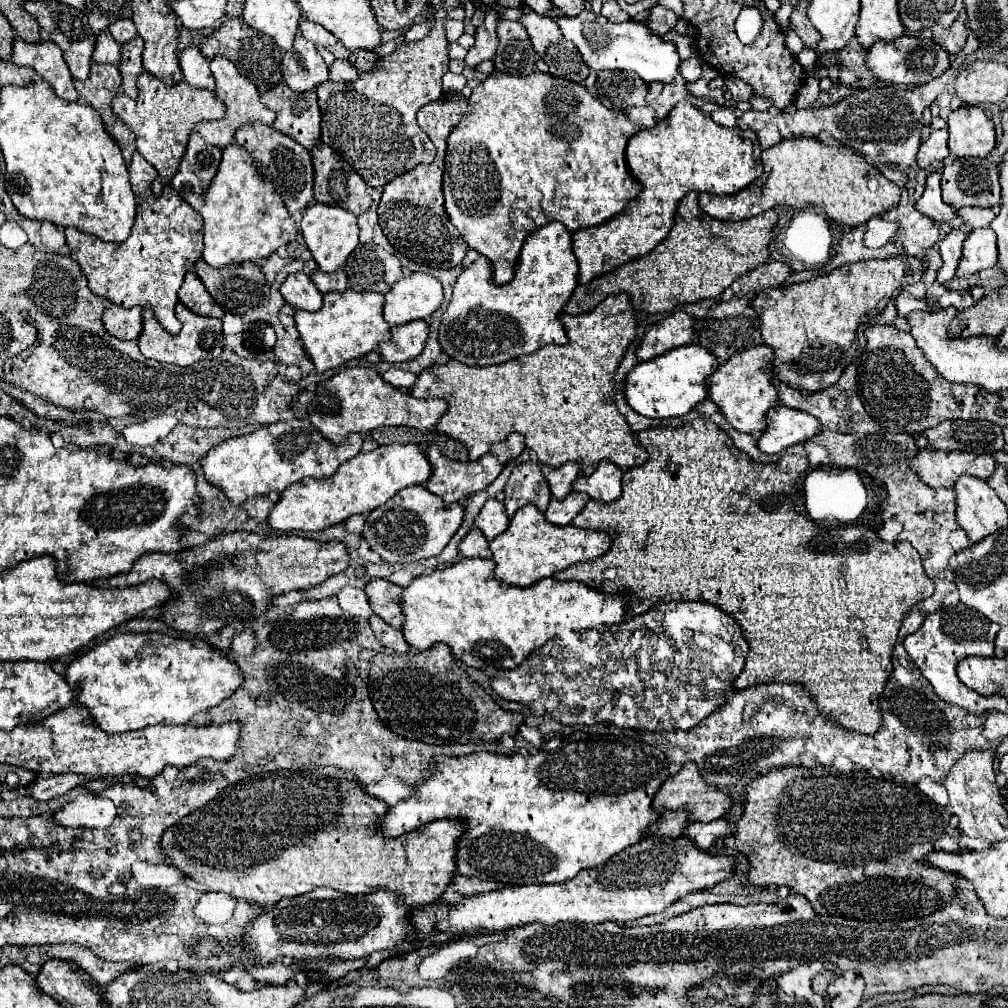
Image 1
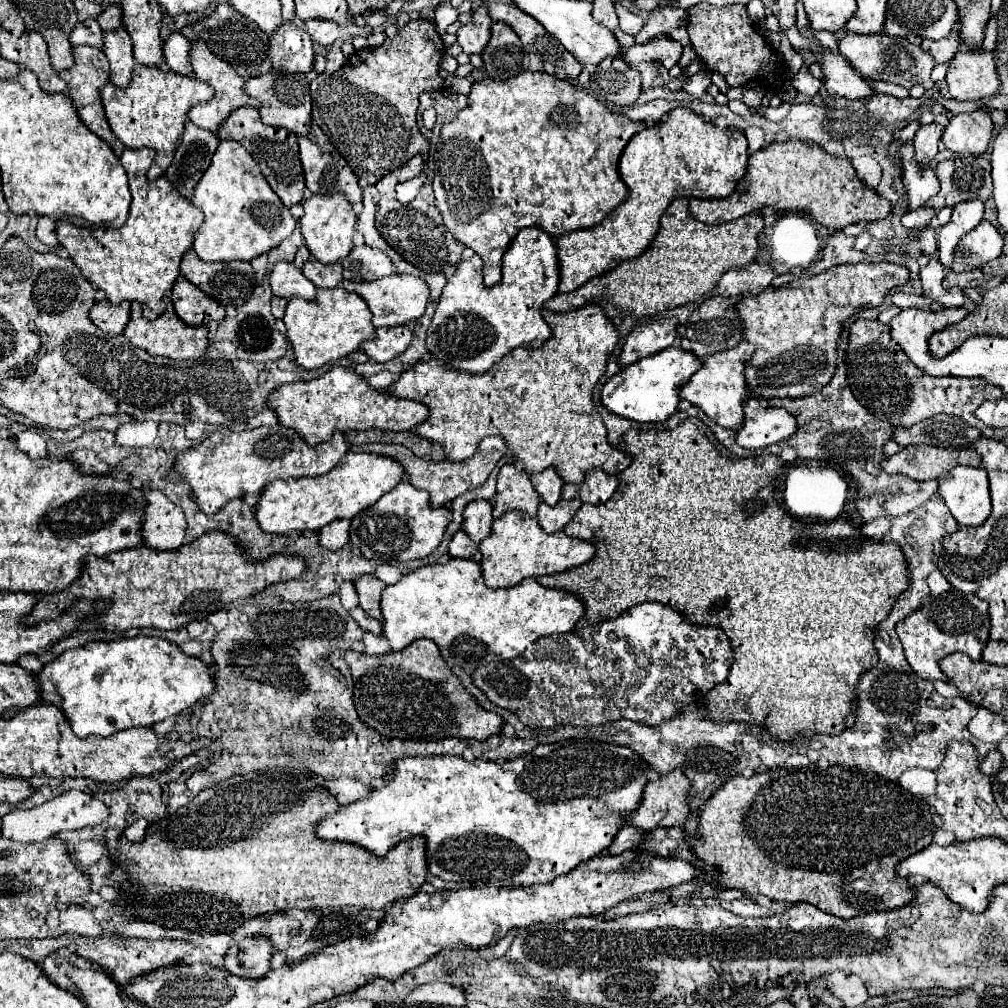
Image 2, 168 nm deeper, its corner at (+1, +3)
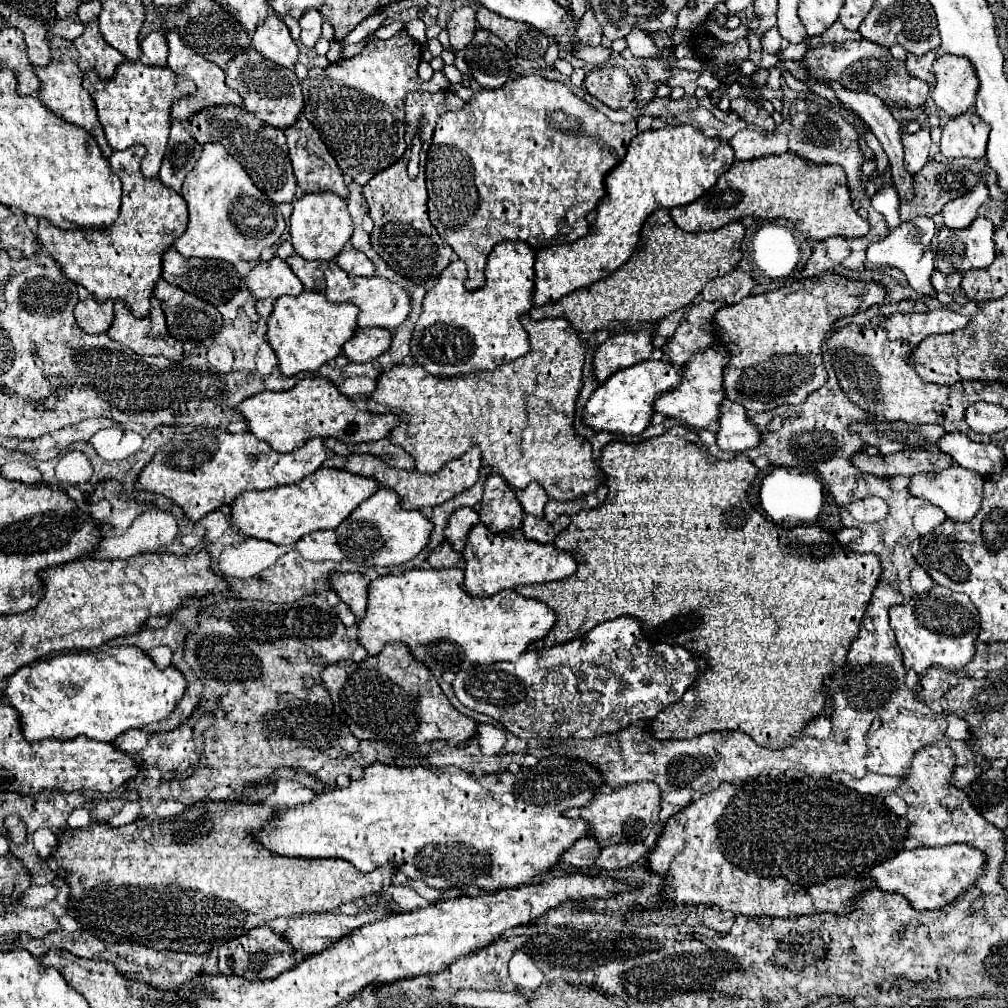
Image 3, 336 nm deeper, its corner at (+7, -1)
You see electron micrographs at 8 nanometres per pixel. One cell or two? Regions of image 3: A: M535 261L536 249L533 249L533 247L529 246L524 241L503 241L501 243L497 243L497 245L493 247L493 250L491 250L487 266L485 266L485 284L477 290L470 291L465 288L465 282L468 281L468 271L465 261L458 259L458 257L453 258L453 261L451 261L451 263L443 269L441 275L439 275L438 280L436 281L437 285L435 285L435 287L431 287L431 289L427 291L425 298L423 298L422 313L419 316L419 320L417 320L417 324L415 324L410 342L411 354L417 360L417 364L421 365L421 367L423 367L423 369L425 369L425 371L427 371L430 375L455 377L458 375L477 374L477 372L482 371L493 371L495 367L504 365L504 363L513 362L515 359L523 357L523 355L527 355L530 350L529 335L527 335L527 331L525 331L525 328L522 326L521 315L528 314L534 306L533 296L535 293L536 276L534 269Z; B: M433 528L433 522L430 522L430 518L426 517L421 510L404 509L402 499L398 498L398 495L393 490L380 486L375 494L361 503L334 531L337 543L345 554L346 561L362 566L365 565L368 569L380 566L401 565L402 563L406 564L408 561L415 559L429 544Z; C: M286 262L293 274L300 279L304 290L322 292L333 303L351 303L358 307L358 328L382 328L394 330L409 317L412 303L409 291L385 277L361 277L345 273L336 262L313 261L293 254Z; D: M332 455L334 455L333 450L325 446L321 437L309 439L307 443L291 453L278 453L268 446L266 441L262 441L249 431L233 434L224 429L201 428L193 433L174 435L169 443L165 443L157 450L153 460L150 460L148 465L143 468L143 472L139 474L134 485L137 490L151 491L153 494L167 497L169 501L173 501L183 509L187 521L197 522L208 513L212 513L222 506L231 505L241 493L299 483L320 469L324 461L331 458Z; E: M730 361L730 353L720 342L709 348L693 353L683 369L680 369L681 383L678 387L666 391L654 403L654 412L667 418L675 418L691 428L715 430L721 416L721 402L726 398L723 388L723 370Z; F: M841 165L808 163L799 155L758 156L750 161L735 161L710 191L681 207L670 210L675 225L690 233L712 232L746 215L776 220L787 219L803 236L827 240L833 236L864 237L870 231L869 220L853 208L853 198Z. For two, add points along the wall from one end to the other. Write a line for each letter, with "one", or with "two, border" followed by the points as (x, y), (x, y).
A: one
B: one
C: two, border (329, 262), (323, 274), (325, 281), (323, 292)
D: one
E: one
F: one

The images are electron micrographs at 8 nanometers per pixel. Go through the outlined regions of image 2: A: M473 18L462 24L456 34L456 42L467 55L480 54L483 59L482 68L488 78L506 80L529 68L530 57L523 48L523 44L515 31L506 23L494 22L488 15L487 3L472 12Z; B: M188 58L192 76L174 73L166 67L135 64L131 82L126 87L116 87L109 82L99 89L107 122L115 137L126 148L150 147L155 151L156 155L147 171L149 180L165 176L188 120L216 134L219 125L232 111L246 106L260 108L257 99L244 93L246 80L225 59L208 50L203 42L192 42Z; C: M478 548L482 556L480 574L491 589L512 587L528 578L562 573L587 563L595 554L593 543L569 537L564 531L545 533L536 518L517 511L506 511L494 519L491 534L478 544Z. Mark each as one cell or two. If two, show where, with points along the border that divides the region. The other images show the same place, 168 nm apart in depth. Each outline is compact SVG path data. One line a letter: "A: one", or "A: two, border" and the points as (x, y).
A: two, border (493, 21), (490, 25), (490, 36), (480, 54)
B: two, border (193, 76), (206, 82), (213, 93), (206, 101), (195, 104), (186, 113), (188, 119)
C: one

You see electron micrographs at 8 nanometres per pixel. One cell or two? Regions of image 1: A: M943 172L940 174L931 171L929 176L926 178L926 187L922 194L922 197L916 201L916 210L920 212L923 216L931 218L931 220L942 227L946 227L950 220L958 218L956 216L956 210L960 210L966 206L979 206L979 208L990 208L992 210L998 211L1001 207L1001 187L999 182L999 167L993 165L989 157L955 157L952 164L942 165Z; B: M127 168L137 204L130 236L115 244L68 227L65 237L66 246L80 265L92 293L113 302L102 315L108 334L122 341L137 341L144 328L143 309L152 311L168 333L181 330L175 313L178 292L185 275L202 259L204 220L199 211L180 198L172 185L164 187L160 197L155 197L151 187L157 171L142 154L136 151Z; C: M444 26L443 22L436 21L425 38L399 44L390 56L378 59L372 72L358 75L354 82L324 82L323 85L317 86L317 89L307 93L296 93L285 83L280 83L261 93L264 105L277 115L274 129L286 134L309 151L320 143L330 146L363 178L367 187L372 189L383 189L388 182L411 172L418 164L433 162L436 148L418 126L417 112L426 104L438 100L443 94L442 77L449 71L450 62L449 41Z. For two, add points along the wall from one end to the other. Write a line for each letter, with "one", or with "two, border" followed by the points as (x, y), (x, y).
A: two, border (941, 174), (941, 197), (955, 210)
B: two, border (113, 303), (126, 308), (133, 306), (141, 306), (143, 308)
C: two, border (315, 90), (321, 114), (321, 142)

